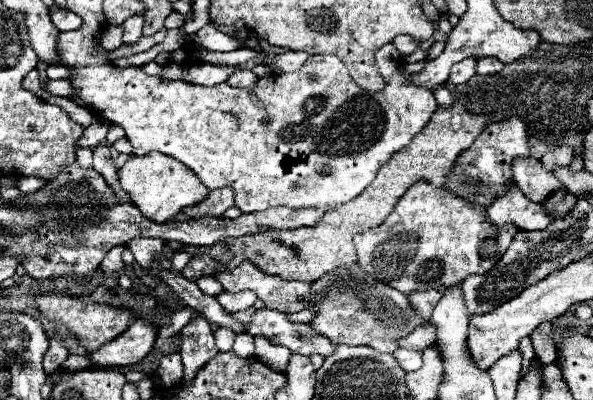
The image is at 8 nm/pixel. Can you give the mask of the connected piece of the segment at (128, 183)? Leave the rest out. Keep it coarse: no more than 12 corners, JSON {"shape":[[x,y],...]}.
{"shape":[[131,156],[121,188],[153,222],[209,190],[175,158]]}

